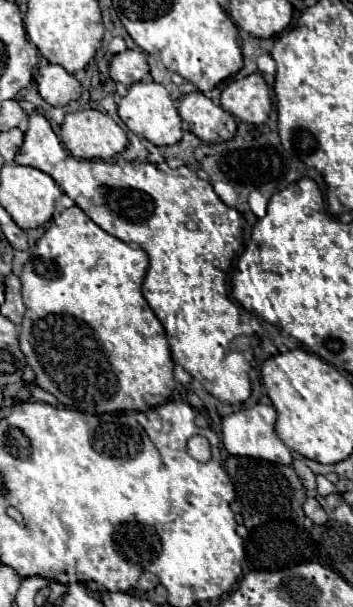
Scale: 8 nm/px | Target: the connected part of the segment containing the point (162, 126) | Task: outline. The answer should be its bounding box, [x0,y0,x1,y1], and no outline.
[118,81,182,145]

